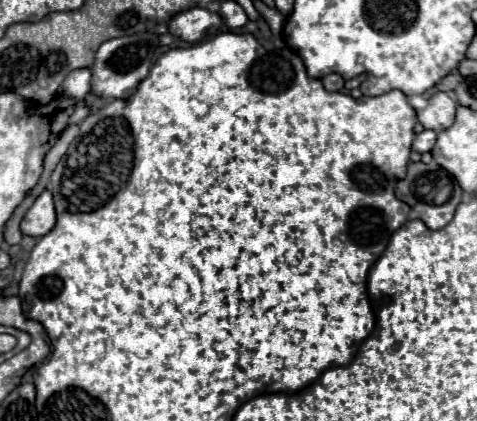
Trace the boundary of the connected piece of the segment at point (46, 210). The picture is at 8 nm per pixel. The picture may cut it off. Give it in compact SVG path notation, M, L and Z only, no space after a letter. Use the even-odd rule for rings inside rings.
M46 189L36 203L30 207L30 211L26 213L20 231L28 237L36 237L40 239L42 235L50 233L56 225L56 211L54 211L54 201L52 201L52 193Z

